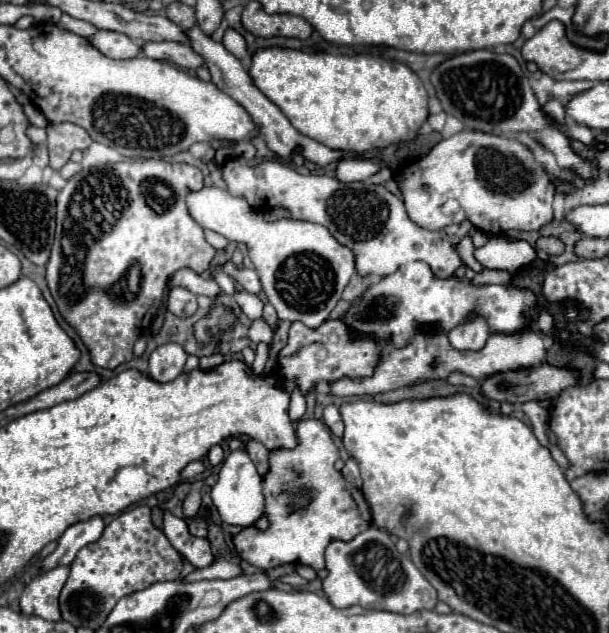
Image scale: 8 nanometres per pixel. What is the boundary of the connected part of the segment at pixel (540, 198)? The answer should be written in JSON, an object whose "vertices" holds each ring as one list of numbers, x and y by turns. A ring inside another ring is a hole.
{"vertices":[[463,130,447,140,441,140,433,146,433,150,423,156,419,162,411,164,403,172,397,174,397,182,403,192,403,202,407,208,409,218,427,230,443,230,449,224,459,224,469,220,475,228,483,230,485,234,503,234,507,230,539,230,541,226,549,224,553,220,553,198,555,198,555,180,541,162,535,160,533,150,519,142,517,138,509,136,493,136,483,134,477,130],[423,184,429,186,429,190,423,190],[447,198,457,198,461,204,461,210,453,216,441,214,441,204]]}

